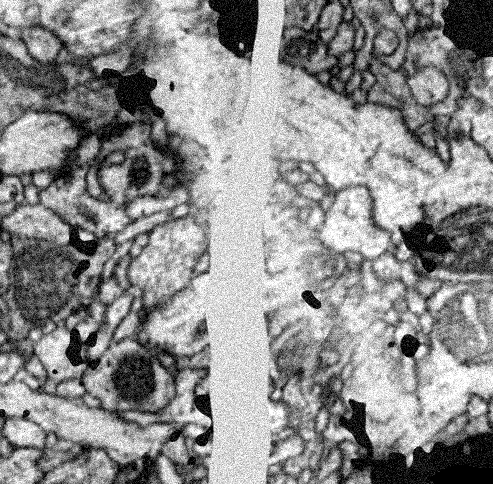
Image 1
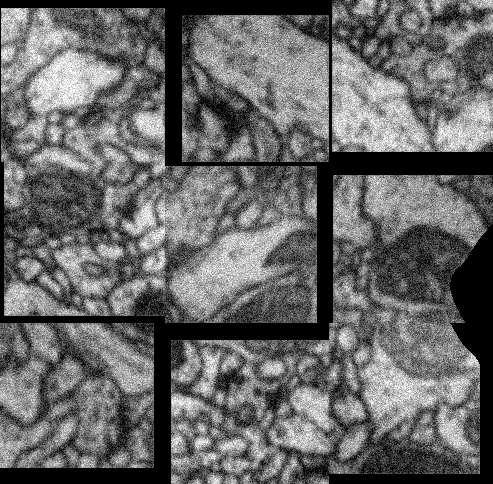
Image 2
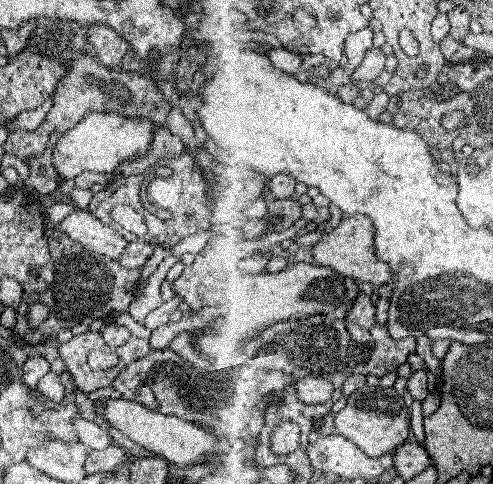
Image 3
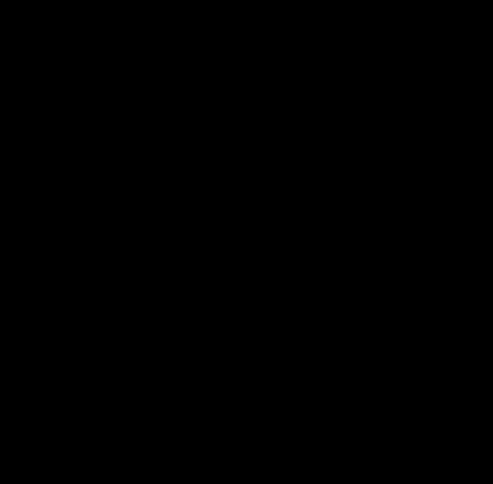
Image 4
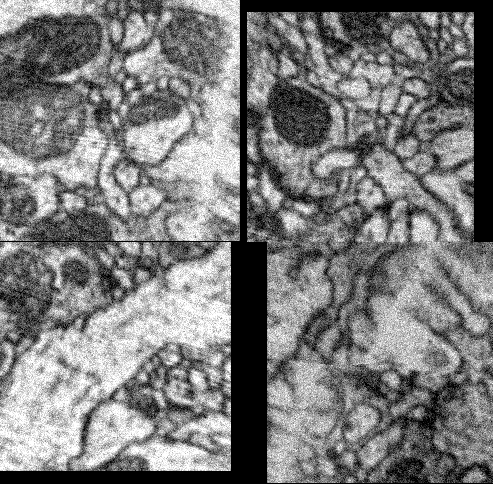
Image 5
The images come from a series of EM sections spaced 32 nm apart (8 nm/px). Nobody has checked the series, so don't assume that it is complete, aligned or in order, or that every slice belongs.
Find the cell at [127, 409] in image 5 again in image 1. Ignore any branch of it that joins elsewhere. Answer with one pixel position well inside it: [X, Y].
[349, 227]

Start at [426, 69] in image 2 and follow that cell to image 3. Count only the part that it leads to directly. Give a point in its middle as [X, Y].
[457, 120]

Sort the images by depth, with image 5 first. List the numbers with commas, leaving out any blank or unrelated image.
5, 3, 2, 1

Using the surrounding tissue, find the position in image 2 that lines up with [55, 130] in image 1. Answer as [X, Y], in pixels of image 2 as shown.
[90, 72]

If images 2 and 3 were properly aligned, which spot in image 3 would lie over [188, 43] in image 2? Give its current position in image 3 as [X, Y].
[193, 101]

